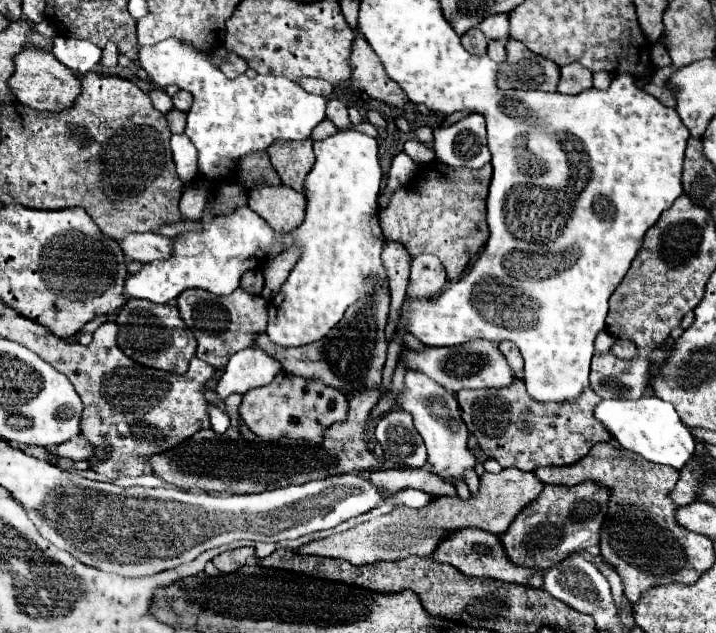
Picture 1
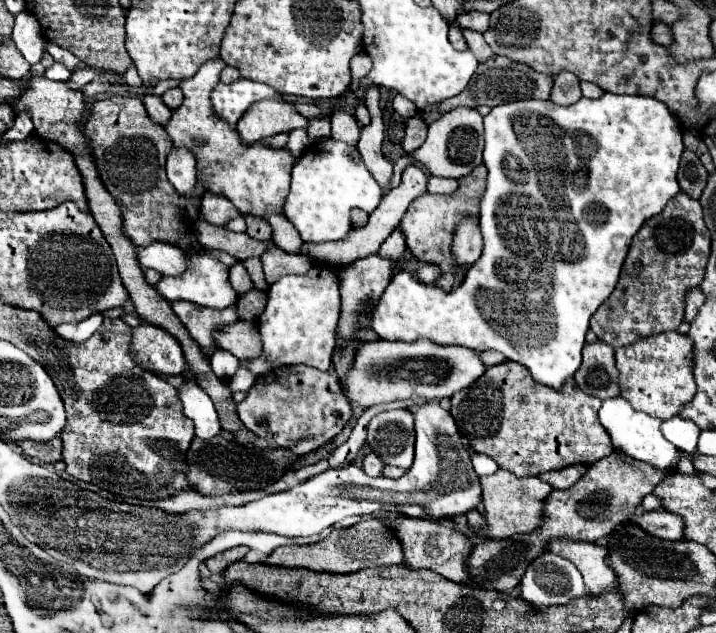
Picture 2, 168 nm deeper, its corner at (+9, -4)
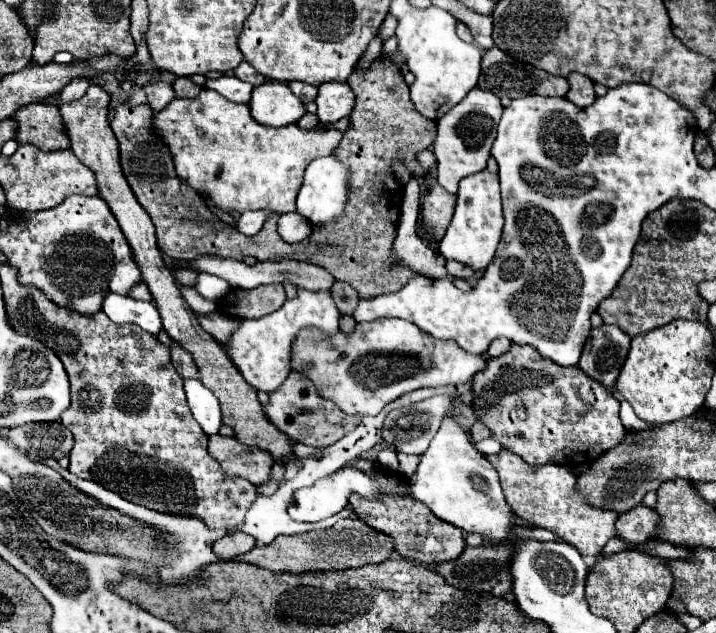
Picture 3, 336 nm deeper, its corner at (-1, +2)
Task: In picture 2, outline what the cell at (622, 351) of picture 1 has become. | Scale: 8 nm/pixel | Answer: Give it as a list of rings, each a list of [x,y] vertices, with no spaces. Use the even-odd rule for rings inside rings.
[[[662,332],[648,336],[628,346],[620,346],[616,352],[616,368],[620,370],[622,398],[636,410],[668,420],[678,416],[682,406],[694,396],[692,376],[692,342],[678,332]]]

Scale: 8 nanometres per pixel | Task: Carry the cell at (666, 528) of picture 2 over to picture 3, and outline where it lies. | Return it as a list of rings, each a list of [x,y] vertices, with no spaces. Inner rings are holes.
[[[642,504],[624,512],[616,520],[616,536],[626,540],[626,544],[642,544],[654,538],[658,528],[658,514]]]

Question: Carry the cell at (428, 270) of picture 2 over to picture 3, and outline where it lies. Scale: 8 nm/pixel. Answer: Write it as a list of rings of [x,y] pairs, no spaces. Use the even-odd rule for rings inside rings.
[[[446,260],[446,270],[448,270],[450,276],[454,276],[454,278],[464,278],[464,280],[468,280],[468,278],[472,278],[472,276],[476,274],[472,268],[468,268],[466,264],[456,262],[456,260]]]

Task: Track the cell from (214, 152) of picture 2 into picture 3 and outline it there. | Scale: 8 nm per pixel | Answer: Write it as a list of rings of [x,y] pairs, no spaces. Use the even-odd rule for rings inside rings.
[[[202,88],[202,92],[192,100],[174,98],[166,108],[154,114],[150,126],[154,126],[154,132],[168,144],[178,178],[226,214],[248,210],[272,210],[276,214],[294,212],[296,194],[306,166],[320,156],[330,156],[342,138],[342,132],[338,130],[302,130],[298,124],[282,128],[262,126],[252,120],[248,104],[230,102],[222,94],[208,88]]]

